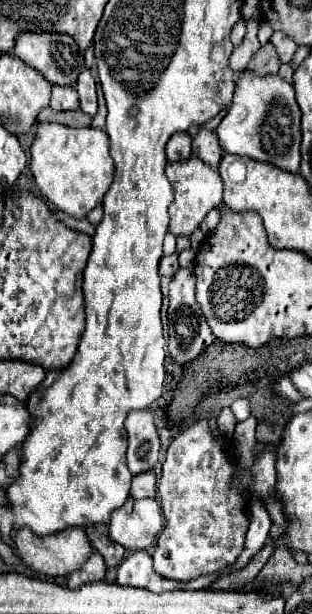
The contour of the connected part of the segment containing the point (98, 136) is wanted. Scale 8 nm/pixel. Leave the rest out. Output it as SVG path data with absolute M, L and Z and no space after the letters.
M38 123L36 137L30 147L30 169L42 197L72 217L86 217L88 211L102 203L114 181L110 139L102 129L94 127L72 129L66 125Z

